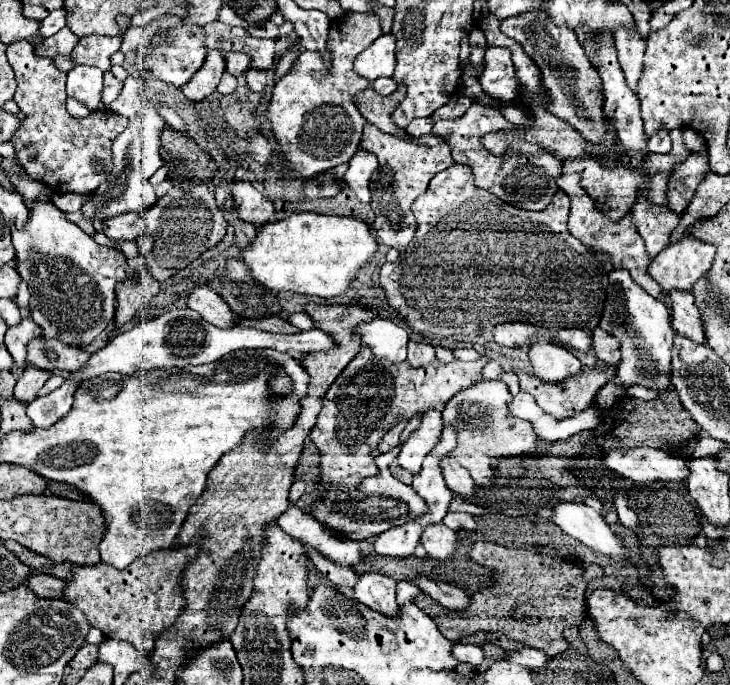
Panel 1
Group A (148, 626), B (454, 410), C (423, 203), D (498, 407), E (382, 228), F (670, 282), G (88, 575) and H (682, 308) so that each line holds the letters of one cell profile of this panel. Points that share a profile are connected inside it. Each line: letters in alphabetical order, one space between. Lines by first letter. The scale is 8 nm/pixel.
A G
B D
C
E
F
H

